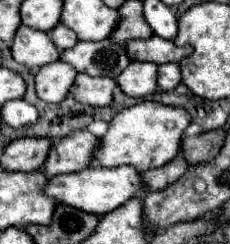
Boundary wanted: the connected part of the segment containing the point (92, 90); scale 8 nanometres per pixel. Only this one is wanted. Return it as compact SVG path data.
M78 74L70 92L72 96L88 106L108 106L112 102L112 90L116 82L112 78L92 78L88 74Z

